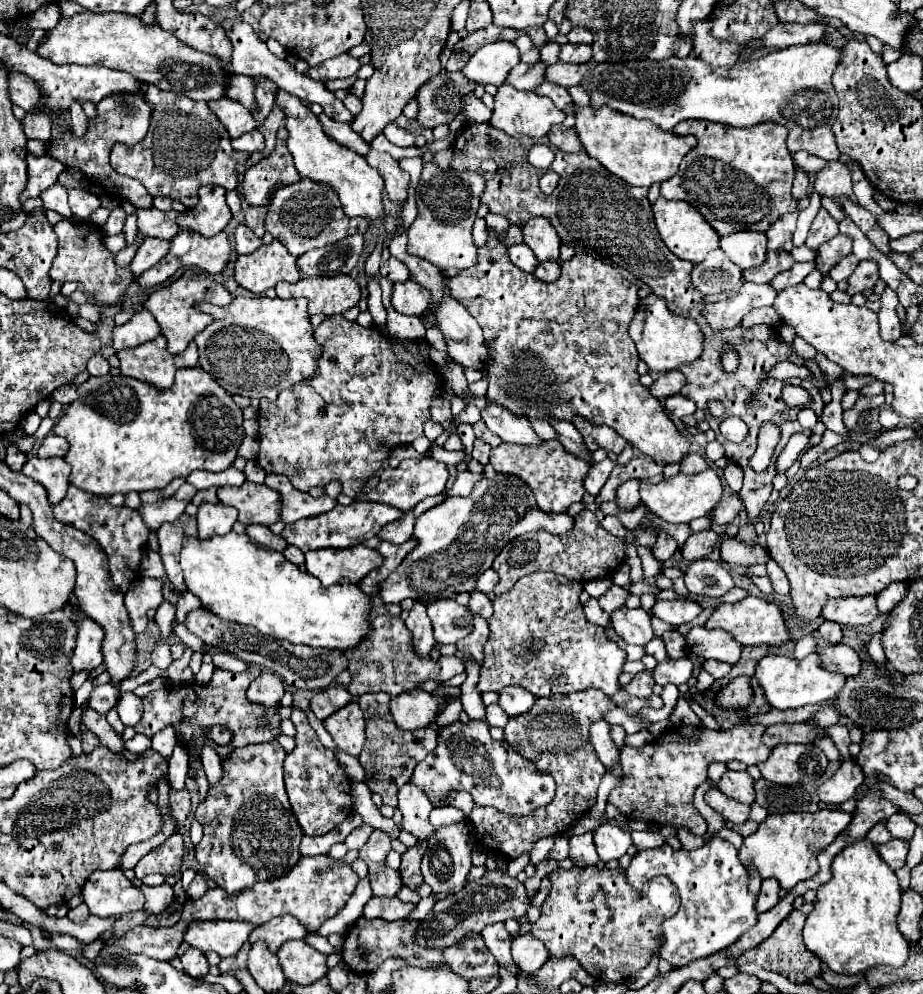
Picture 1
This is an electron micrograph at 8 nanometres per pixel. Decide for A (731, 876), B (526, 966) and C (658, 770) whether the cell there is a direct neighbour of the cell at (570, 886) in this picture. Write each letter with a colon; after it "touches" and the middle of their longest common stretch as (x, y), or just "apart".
A: touches (669, 914)
B: touches (541, 941)
C: apart

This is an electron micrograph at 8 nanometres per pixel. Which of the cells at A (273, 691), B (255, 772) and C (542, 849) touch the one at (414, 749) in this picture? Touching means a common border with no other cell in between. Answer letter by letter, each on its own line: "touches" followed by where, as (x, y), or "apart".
A: apart
B: apart
C: apart

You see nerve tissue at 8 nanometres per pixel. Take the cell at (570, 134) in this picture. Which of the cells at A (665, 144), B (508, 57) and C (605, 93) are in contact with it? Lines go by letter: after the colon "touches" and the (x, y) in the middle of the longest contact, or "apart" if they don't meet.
A: touches (578, 138)
B: apart
C: apart

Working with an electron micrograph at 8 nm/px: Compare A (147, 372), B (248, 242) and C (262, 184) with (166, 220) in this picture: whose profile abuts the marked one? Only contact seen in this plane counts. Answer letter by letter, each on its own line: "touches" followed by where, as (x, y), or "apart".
A: apart
B: apart
C: apart

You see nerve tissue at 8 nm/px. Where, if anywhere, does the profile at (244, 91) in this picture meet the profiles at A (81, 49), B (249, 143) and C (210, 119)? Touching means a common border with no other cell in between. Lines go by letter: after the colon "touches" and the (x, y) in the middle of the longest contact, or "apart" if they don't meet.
A: touches (228, 85)
B: apart
C: apart

